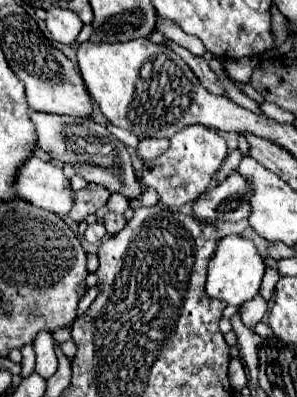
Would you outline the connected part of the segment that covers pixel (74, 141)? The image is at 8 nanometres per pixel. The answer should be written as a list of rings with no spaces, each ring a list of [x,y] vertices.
[[[29,110],[29,118],[37,128],[37,146],[49,152],[53,158],[61,160],[63,164],[73,166],[75,174],[79,174],[87,182],[101,184],[111,192],[121,192],[129,200],[141,198],[141,186],[133,172],[127,146],[119,142],[113,134],[109,134],[109,130],[103,124],[91,118],[83,120],[81,116],[59,116],[35,110]]]

